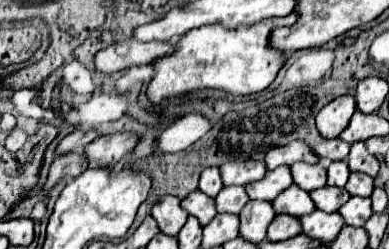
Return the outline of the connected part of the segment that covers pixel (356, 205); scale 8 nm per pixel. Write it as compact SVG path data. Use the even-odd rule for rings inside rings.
M351 197L341 209L339 209L341 217L345 219L345 225L351 227L363 227L365 221L373 215L369 199L361 199L361 197Z

